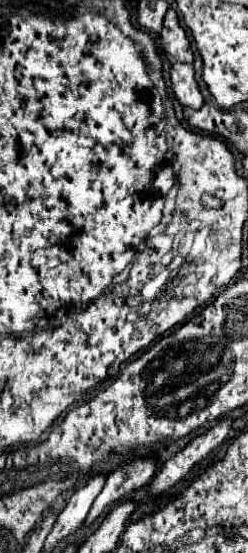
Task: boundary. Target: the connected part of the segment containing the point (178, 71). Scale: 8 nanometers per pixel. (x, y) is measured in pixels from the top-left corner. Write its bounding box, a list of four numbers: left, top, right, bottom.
[172,63,204,107]

